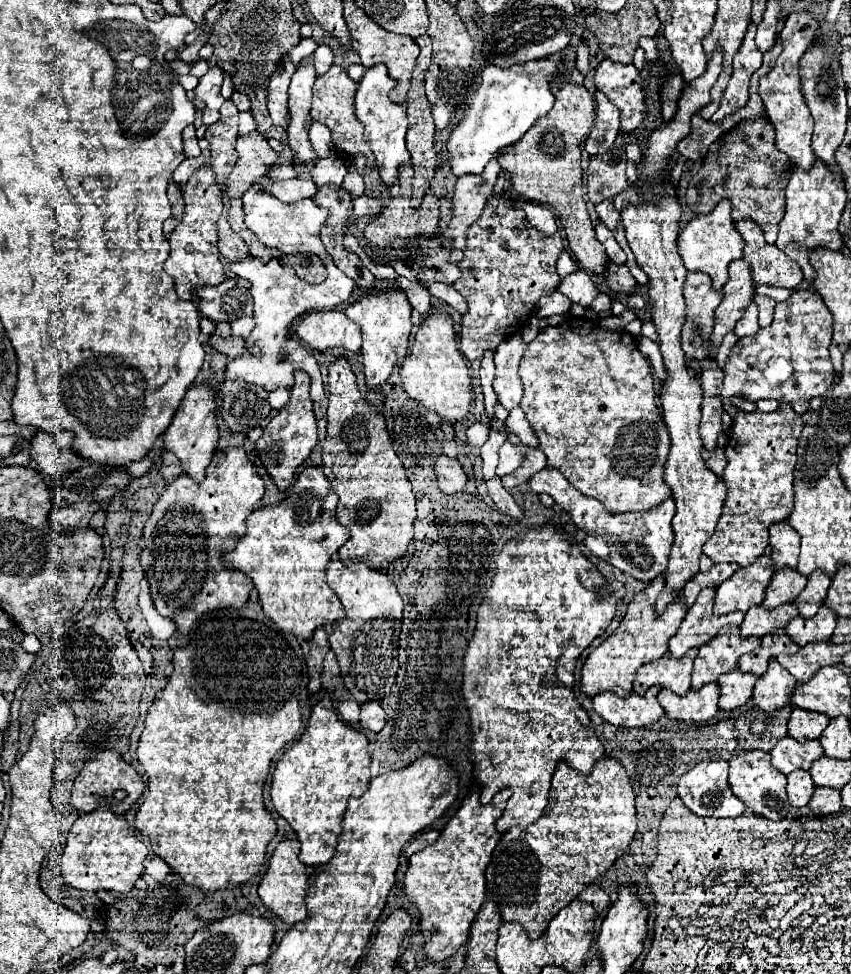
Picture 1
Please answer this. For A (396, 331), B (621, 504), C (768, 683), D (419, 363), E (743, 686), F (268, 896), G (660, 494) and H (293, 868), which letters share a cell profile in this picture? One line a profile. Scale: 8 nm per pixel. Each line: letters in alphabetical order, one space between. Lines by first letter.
A
B G
C
D
E
F H

